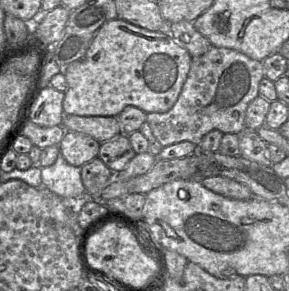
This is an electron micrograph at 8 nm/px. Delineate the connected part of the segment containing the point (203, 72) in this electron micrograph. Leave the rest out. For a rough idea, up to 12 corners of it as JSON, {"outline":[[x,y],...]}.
{"outline":[[211,46],[174,106],[145,122],[163,148],[240,135],[262,62]]}

